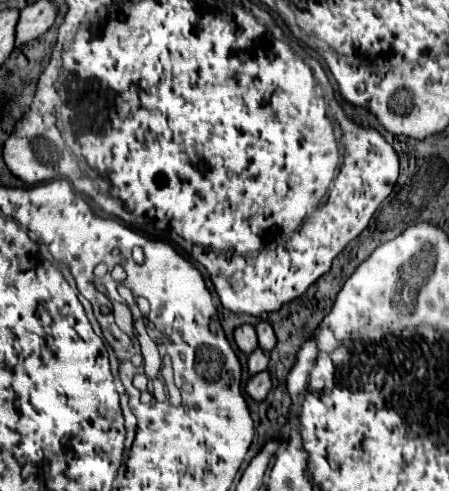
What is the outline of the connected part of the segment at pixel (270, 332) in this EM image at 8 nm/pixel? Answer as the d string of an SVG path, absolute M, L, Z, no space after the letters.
M262 320L262 322L256 324L256 328L258 328L260 346L266 348L266 350L272 350L272 348L276 346L276 340L278 340L278 338L276 338L276 332L274 332L274 328L272 328L272 324L266 322L266 320Z

